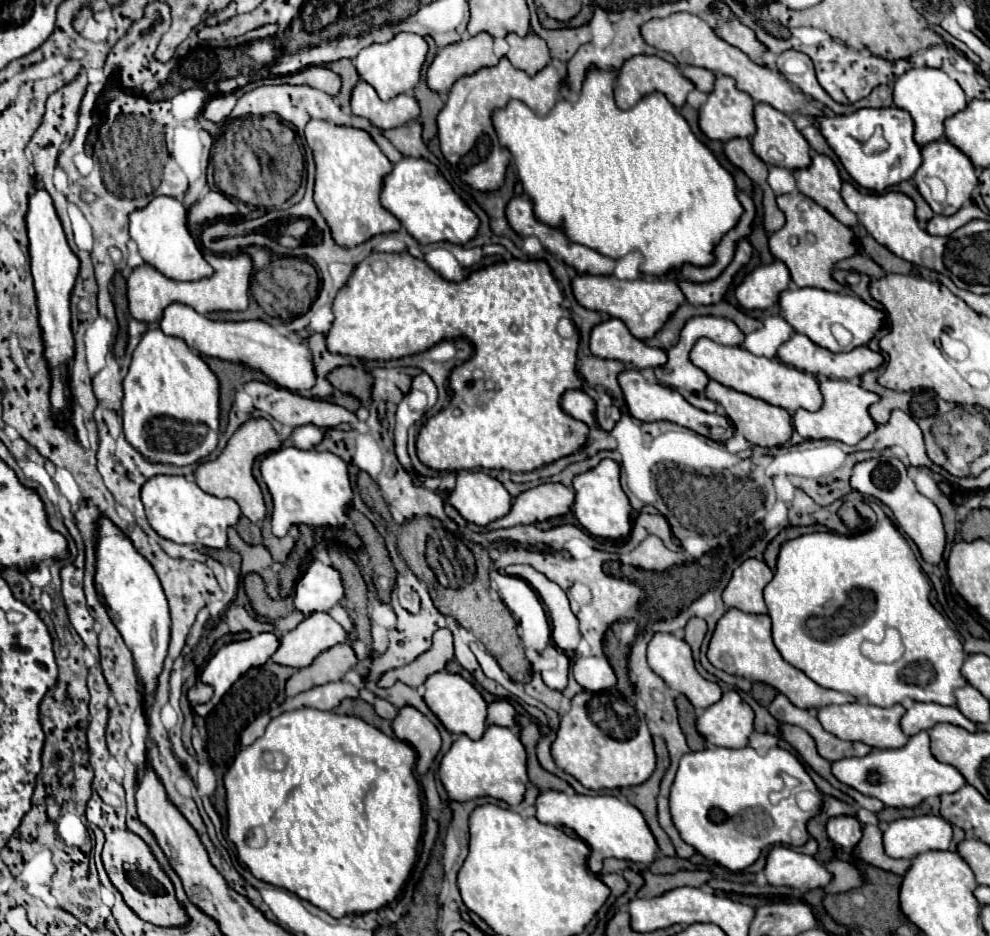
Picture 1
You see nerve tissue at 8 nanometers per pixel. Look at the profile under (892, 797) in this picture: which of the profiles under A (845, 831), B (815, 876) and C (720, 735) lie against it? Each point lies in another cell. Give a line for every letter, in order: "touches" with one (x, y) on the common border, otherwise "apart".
A: apart
B: apart
C: apart

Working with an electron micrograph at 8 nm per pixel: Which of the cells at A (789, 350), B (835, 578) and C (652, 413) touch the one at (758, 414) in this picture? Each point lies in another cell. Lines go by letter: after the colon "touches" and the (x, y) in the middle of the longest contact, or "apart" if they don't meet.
A: apart
B: apart
C: touches (727, 419)

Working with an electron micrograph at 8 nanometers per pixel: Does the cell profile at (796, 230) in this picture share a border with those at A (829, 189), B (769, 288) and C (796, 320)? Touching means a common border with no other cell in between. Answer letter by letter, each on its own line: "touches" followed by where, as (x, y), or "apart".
A: touches (830, 214)
B: touches (787, 268)
C: touches (810, 286)

